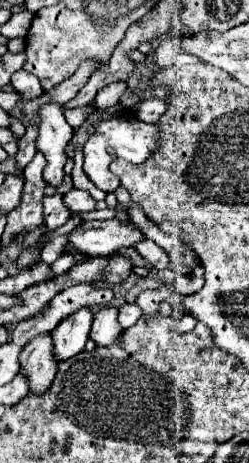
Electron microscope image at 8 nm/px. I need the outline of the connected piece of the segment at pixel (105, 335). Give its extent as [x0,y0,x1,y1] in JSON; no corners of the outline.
[90,308,124,346]

